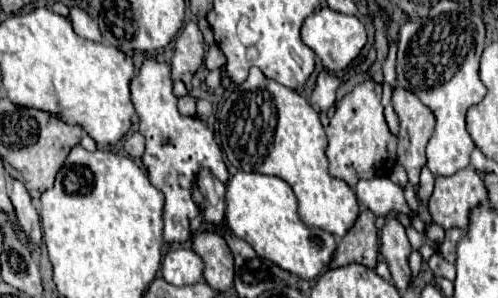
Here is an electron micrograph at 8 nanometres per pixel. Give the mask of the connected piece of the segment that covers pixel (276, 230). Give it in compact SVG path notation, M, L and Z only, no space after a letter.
M239 170L229 180L225 202L227 202L225 214L231 232L237 238L245 240L257 252L257 256L271 260L273 264L287 270L289 274L295 274L301 280L317 278L331 262L333 252L337 248L333 234L301 222L297 214L295 192L285 180L277 176L253 172L247 174Z

